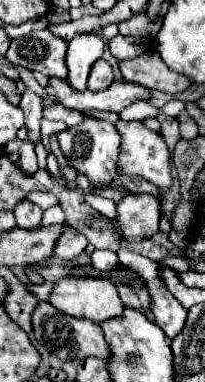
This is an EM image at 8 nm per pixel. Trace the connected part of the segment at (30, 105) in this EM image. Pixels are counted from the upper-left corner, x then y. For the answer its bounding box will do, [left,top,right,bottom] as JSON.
[19,90,43,144]

